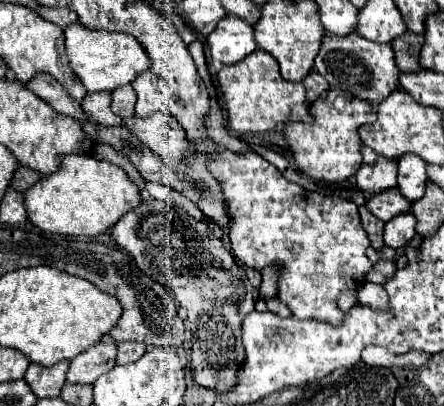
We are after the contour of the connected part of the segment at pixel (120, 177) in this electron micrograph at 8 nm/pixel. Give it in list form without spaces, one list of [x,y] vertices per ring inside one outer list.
[[[89,155],[63,157],[59,173],[47,175],[25,193],[27,213],[33,225],[41,231],[59,235],[97,237],[109,231],[125,213],[141,205],[141,191],[129,175],[113,165]]]

